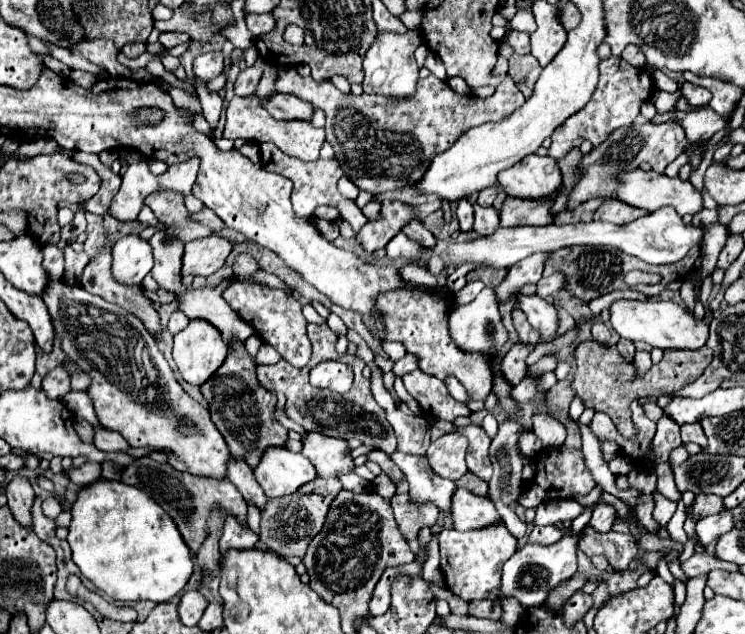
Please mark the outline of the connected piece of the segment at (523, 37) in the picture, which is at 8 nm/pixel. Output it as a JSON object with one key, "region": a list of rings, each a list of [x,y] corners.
{"region":[[[511,31],[509,37],[507,37],[507,43],[513,45],[515,53],[519,53],[519,55],[527,55],[527,53],[531,53],[531,49],[529,49],[529,35],[527,35],[527,33]]]}

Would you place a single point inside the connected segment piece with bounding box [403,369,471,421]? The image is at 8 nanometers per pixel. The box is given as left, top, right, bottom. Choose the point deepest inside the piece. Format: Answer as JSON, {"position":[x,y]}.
{"position":[431,393]}

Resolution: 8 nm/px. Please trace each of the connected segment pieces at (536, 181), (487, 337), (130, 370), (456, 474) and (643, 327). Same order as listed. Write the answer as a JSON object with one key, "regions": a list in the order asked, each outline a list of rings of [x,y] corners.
{"regions":[[[[529,155],[513,167],[499,173],[503,191],[519,199],[549,199],[559,193],[561,171],[555,159]]],[[[485,287],[477,297],[475,301],[471,301],[469,305],[457,305],[453,311],[451,311],[451,317],[449,317],[449,331],[451,331],[451,337],[453,341],[463,349],[463,351],[469,351],[469,353],[495,353],[499,355],[501,347],[505,345],[507,341],[507,329],[503,327],[503,321],[501,321],[501,315],[499,315],[499,309],[497,309],[497,299],[495,299],[495,289],[491,287]]],[[[47,243],[41,247],[41,251],[45,255],[43,265],[47,273],[51,273],[51,289],[43,293],[43,301],[51,311],[55,333],[61,339],[63,351],[73,363],[77,363],[93,379],[87,393],[95,403],[95,413],[99,423],[105,429],[121,433],[131,447],[147,447],[147,449],[173,455],[175,461],[167,461],[167,463],[177,471],[185,471],[201,477],[225,479],[231,453],[227,449],[223,435],[213,425],[209,417],[209,409],[201,407],[181,389],[181,385],[173,377],[167,359],[157,349],[155,337],[145,329],[143,321],[139,321],[139,317],[125,311],[123,307],[101,299],[99,295],[91,295],[81,285],[67,285],[63,281],[63,251],[57,249],[57,245]]],[[[455,431],[435,439],[429,445],[425,457],[437,475],[457,481],[467,473],[465,451],[467,451],[467,437]]],[[[615,301],[611,305],[611,325],[623,339],[645,341],[661,349],[695,351],[709,339],[709,325],[703,319],[695,319],[675,301]]]]}

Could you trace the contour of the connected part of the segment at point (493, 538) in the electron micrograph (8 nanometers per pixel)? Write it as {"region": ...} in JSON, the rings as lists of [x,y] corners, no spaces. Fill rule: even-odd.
{"region":[[[493,525],[487,529],[475,529],[467,533],[441,533],[441,571],[449,591],[463,601],[487,599],[493,589],[501,587],[501,567],[517,551],[517,539],[505,529],[505,525]]]}

